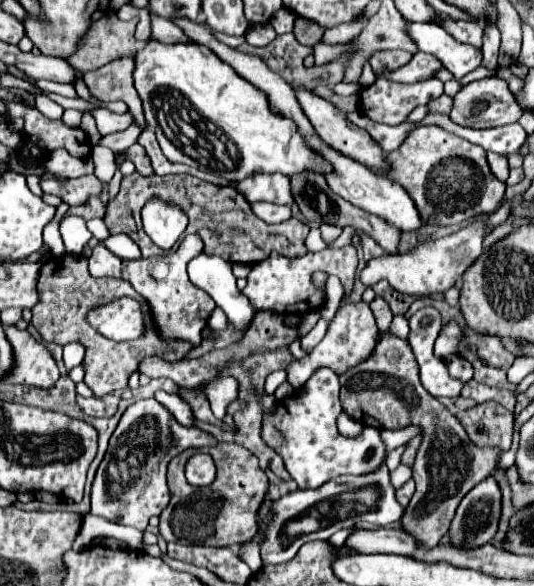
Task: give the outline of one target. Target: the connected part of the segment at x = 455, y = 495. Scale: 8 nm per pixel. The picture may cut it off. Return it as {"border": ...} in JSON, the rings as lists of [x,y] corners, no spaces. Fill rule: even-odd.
{"border":[[[377,296],[371,302],[371,310],[379,324],[381,340],[373,352],[373,358],[361,362],[339,378],[341,404],[343,410],[355,420],[375,420],[367,422],[365,426],[397,430],[409,424],[419,424],[423,428],[423,446],[417,452],[413,464],[413,480],[417,482],[417,490],[409,506],[405,508],[405,516],[401,522],[403,528],[411,532],[421,544],[433,548],[447,534],[461,496],[465,496],[469,488],[475,488],[495,470],[495,462],[499,460],[501,452],[497,452],[497,448],[477,448],[475,444],[471,444],[459,420],[421,386],[419,366],[409,348],[409,342],[389,332],[393,320],[389,304],[381,296]]]}

